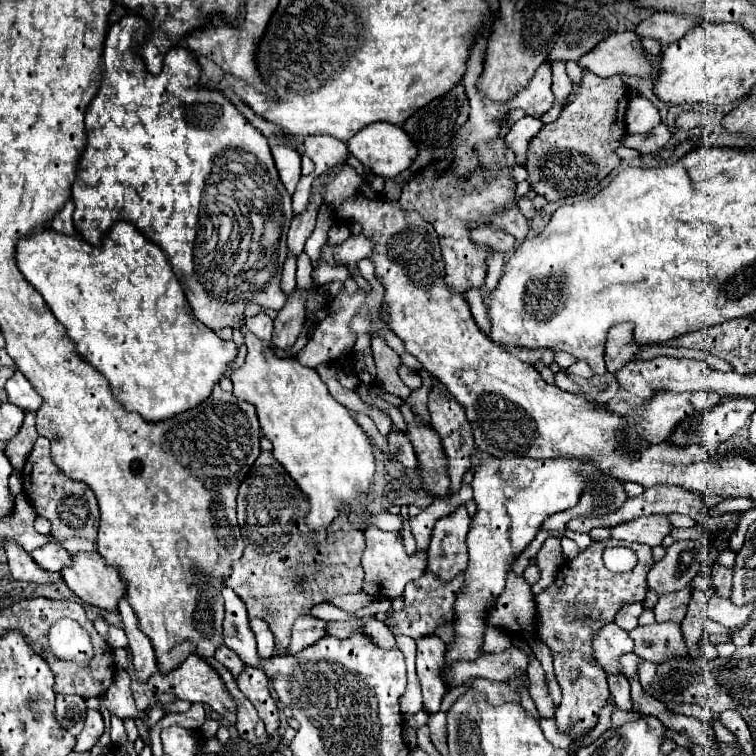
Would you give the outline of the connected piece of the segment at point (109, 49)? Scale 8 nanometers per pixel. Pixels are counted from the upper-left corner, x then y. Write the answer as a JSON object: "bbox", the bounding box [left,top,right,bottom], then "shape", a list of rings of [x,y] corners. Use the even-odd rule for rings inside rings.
{"bbox":[71,13,293,329],"shape":[[[129,13],[125,17],[121,17],[117,23],[113,23],[107,31],[107,39],[103,45],[103,79],[99,85],[99,91],[95,95],[95,99],[91,101],[87,115],[85,115],[85,129],[87,129],[87,147],[79,159],[79,171],[77,171],[77,179],[71,187],[73,195],[73,203],[75,203],[75,213],[73,213],[73,223],[75,229],[81,233],[81,237],[91,243],[91,245],[99,245],[101,239],[109,233],[109,229],[113,227],[113,223],[117,221],[129,221],[133,223],[149,241],[153,241],[155,245],[159,245],[163,249],[163,253],[167,255],[175,277],[179,279],[181,287],[185,289],[185,295],[189,299],[189,305],[193,307],[193,313],[197,315],[197,319],[201,319],[207,327],[211,329],[223,329],[223,327],[243,327],[243,309],[247,303],[257,303],[261,307],[267,305],[285,305],[287,295],[281,291],[279,281],[281,281],[281,271],[283,271],[283,263],[287,259],[287,229],[291,225],[293,219],[293,211],[291,211],[291,195],[287,193],[287,189],[283,187],[279,173],[275,169],[271,151],[269,151],[269,143],[263,137],[261,131],[257,131],[239,111],[237,107],[225,99],[219,91],[209,91],[199,87],[199,77],[201,77],[201,69],[197,65],[195,55],[185,49],[185,47],[173,47],[165,53],[165,61],[163,61],[163,69],[159,75],[153,75],[145,69],[145,63],[139,55],[139,45],[135,43],[133,35],[135,31],[139,31],[141,27],[147,27],[147,21],[139,19],[137,15]]]}

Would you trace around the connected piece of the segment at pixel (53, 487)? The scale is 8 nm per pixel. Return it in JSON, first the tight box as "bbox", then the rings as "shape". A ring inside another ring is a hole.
{"bbox":[21,437,99,541],"shape":[[[39,437],[33,445],[33,451],[29,453],[25,467],[21,471],[23,481],[23,493],[29,497],[31,505],[35,507],[39,517],[45,517],[51,521],[51,535],[57,539],[67,537],[85,537],[95,541],[97,539],[97,527],[99,527],[99,505],[89,489],[89,485],[81,481],[73,481],[59,471],[59,467],[53,463],[49,455],[49,441],[45,437]]]}

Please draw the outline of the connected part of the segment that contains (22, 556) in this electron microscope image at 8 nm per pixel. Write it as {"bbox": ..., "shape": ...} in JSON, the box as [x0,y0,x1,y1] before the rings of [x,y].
{"bbox":[3,539,61,585],"shape":[[[5,539],[3,547],[5,547],[5,553],[7,553],[7,561],[9,561],[9,569],[11,569],[13,579],[31,581],[31,583],[37,583],[37,585],[61,579],[59,573],[47,573],[41,567],[37,567],[35,561],[31,559],[31,555],[17,541]]]}

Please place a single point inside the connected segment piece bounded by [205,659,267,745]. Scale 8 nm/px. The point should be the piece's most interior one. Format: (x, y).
(250, 727)

